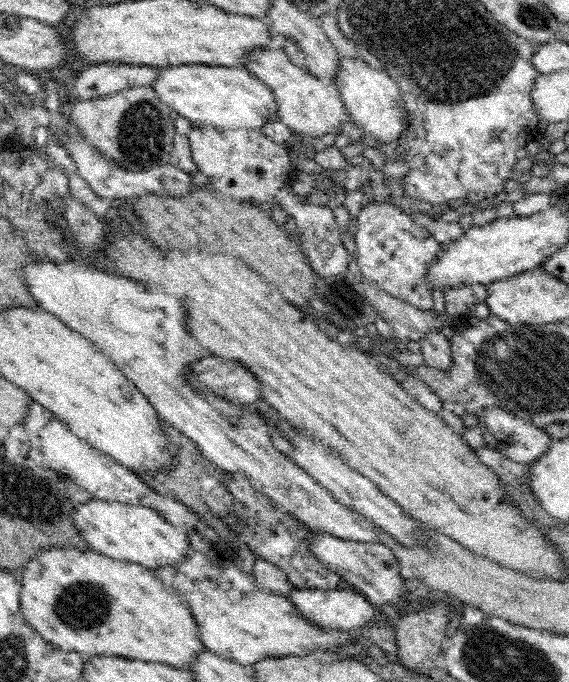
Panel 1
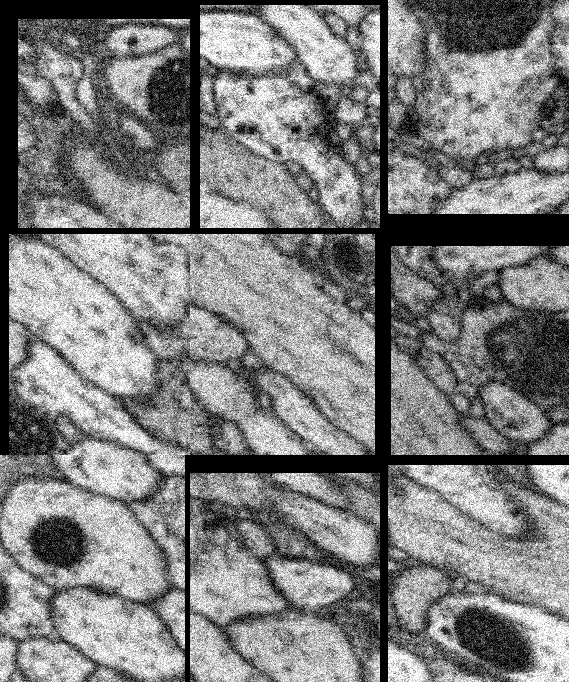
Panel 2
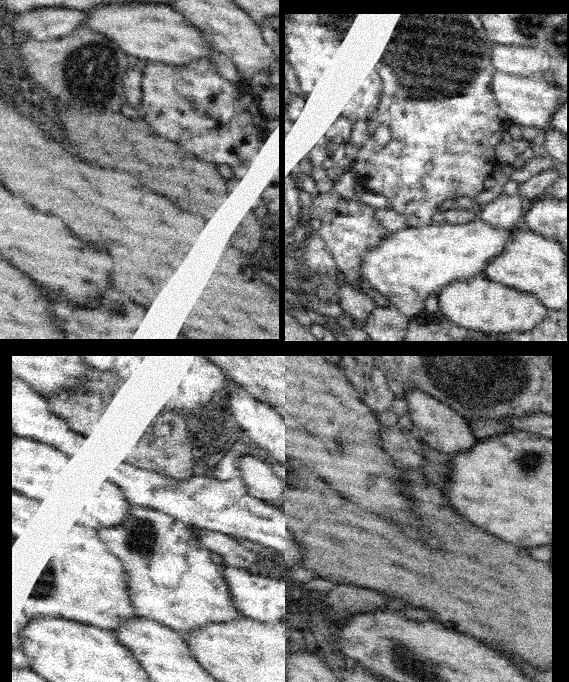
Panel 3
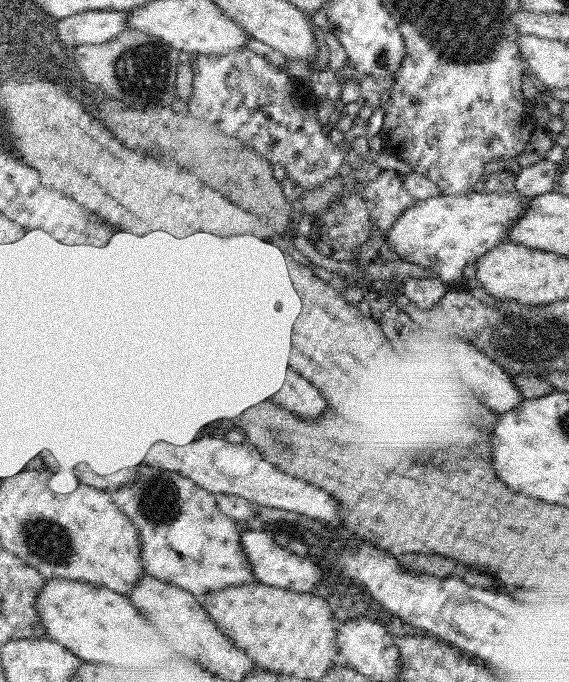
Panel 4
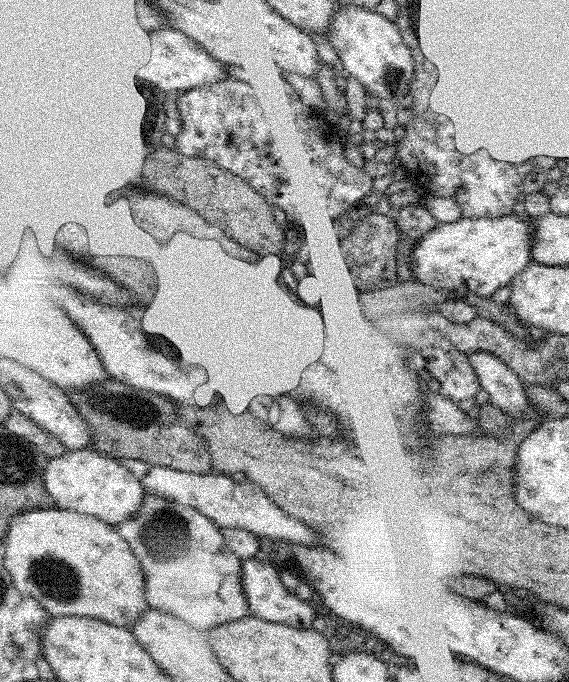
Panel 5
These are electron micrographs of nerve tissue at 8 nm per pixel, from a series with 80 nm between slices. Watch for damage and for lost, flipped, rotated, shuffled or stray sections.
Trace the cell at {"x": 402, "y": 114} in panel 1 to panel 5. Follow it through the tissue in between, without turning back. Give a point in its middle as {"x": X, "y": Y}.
{"x": 370, "y": 47}

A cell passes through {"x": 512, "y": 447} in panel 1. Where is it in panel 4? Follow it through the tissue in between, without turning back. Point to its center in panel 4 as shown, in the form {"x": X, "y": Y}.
{"x": 487, "y": 381}

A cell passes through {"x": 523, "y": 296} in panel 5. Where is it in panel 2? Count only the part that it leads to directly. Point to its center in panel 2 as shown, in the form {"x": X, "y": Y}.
{"x": 543, "y": 285}

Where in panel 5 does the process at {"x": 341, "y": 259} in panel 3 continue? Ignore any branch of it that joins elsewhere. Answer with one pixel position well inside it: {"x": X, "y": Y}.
{"x": 416, "y": 222}

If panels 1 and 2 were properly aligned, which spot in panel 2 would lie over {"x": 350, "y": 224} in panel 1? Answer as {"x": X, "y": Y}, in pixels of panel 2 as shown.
{"x": 374, "y": 183}

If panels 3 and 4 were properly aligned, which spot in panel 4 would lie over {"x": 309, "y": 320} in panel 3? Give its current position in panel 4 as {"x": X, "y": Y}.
{"x": 348, "y": 287}

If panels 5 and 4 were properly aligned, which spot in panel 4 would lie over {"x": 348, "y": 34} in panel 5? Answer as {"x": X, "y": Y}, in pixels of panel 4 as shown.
{"x": 333, "y": 4}

